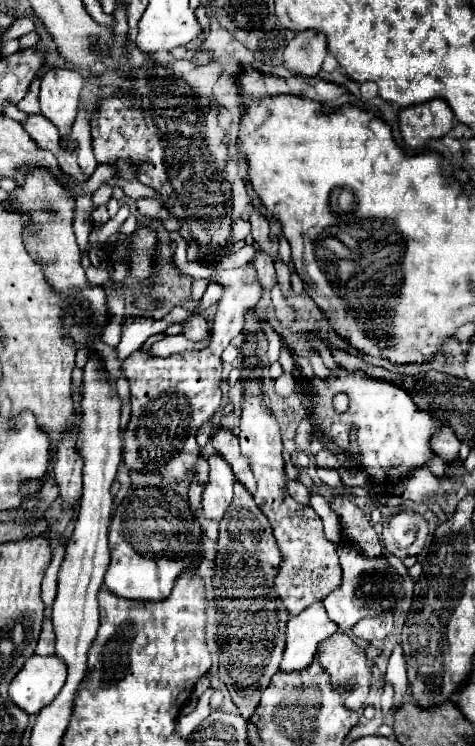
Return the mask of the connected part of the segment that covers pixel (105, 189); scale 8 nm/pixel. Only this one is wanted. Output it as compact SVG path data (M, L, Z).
M102 184L102 186L94 192L92 202L94 202L94 206L96 206L96 208L100 208L100 206L106 206L106 204L110 202L110 198L112 198L112 186Z

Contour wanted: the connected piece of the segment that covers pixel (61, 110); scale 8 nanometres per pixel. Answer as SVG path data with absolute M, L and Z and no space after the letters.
M51 68L42 76L40 86L42 114L58 128L60 140L66 138L72 130L80 88L82 78L72 70Z

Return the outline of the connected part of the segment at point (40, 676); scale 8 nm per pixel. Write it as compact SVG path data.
M32 654L10 684L10 698L28 714L48 706L66 680L66 664L58 656Z

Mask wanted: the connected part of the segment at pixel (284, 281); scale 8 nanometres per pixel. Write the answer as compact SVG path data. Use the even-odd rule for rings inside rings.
M276 256L274 260L274 266L276 266L276 278L278 278L278 286L282 288L284 294L288 294L292 288L290 288L290 268L288 264L282 262L280 256Z

